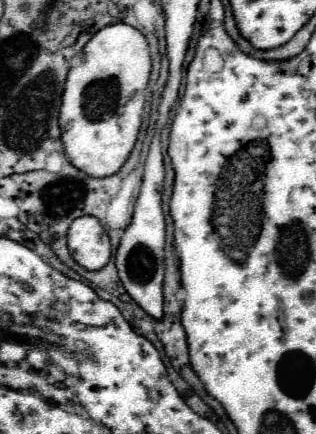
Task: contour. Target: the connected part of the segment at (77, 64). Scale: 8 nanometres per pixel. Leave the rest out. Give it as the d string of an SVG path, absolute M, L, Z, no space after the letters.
M124 22L108 24L90 38L90 42L82 48L82 52L70 60L70 64L72 68L66 78L62 108L60 108L60 130L62 130L64 152L68 160L78 170L84 170L86 174L92 174L94 178L112 176L122 168L122 164L130 156L142 126L144 90L148 86L148 78L152 70L148 40L138 28L130 24Z

